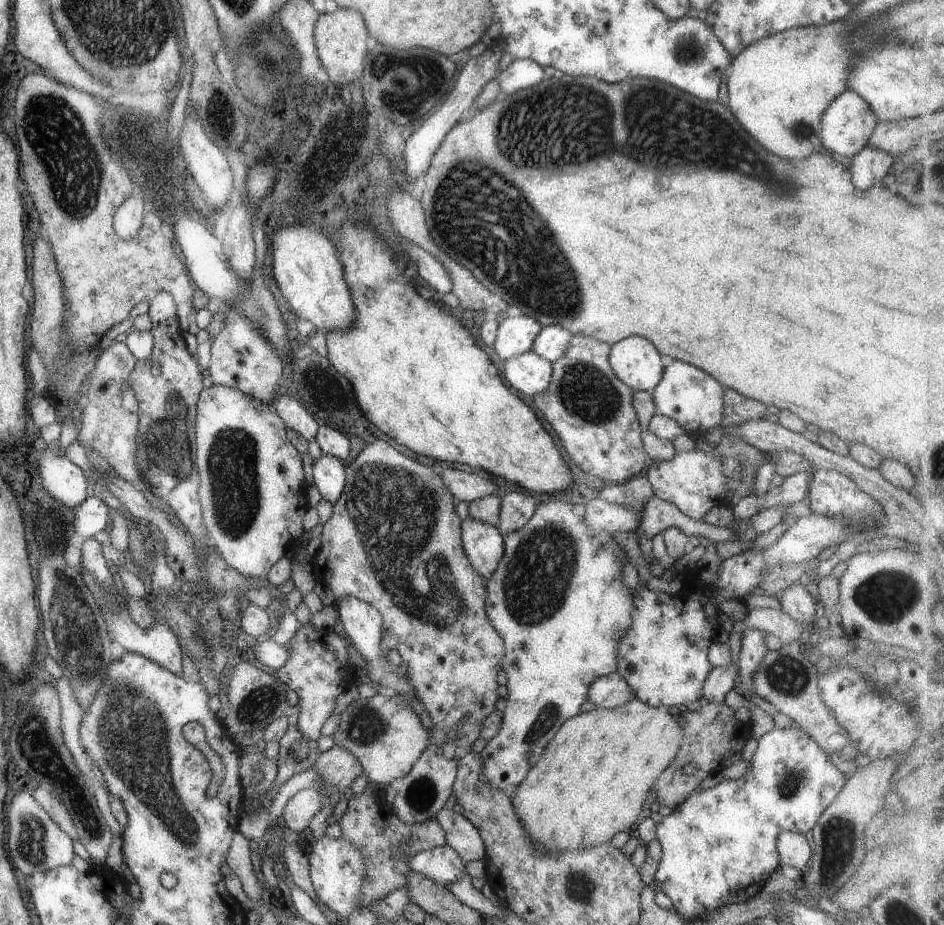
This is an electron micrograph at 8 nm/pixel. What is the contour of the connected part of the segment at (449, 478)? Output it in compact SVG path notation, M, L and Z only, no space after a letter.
M443 470L441 474L443 484L447 486L456 501L471 502L490 494L495 494L497 486L494 480L485 478L477 472L465 472L463 470Z

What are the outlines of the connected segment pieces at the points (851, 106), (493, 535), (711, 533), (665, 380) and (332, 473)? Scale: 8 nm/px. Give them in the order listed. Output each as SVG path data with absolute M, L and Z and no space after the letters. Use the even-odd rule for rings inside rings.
M845 90L829 103L821 115L820 143L831 153L837 152L841 156L852 157L866 145L877 121L869 105L857 93Z
M467 515L460 521L460 537L472 569L486 582L504 551L501 532Z
M652 495L646 503L643 504L639 532L643 532L648 538L660 533L666 528L676 527L685 534L685 536L702 536L711 542L735 541L739 539L739 528L733 531L731 528L721 528L713 526L701 520L693 520L685 516L675 508L671 502L665 502L661 498Z
M675 360L663 369L660 379L651 389L656 414L675 420L687 435L691 432L707 433L709 428L719 424L723 410L722 392L723 387L717 384L715 378L695 366Z
M322 454L312 462L312 479L320 496L333 504L345 486L345 467L341 459Z

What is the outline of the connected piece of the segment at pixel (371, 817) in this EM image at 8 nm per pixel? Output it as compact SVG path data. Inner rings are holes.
M367 782L360 794L351 795L344 813L338 820L342 837L356 846L364 856L366 875L360 884L358 909L405 886L406 874L411 871L408 859L414 854L446 844L444 830L435 817L406 825L384 801L378 787L374 783Z

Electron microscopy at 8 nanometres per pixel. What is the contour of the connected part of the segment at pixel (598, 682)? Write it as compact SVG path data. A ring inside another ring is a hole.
M617 671L593 680L586 696L589 702L602 709L612 709L635 698L630 686Z

